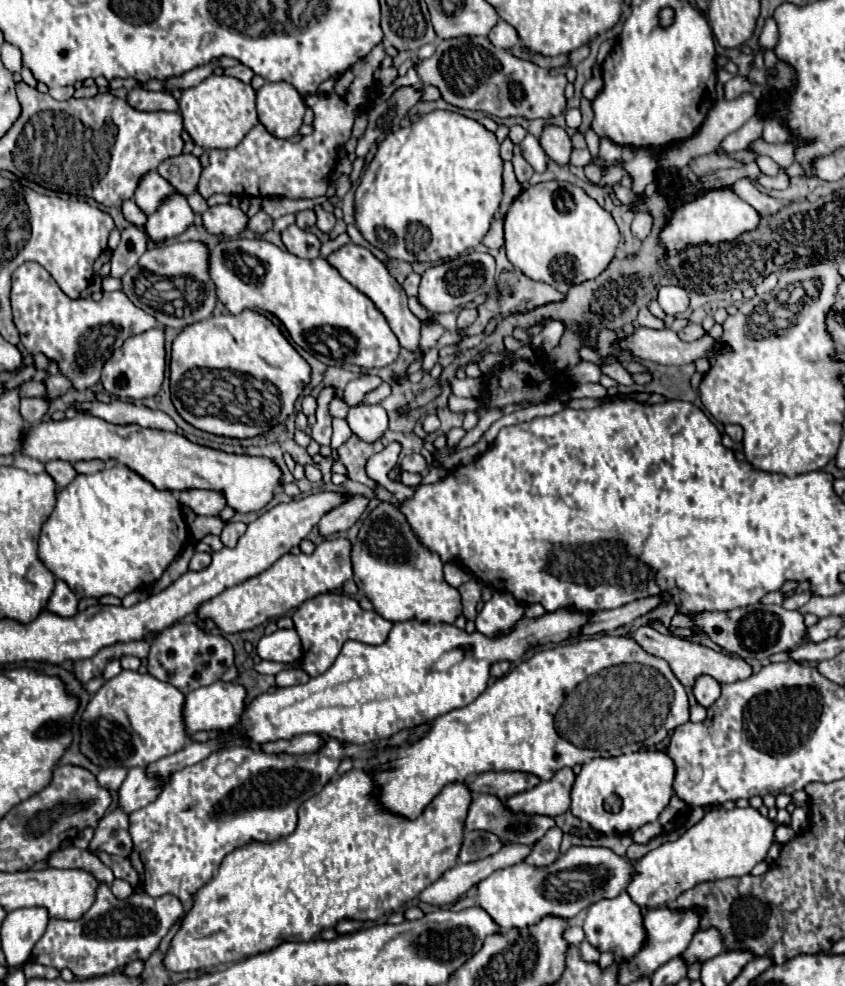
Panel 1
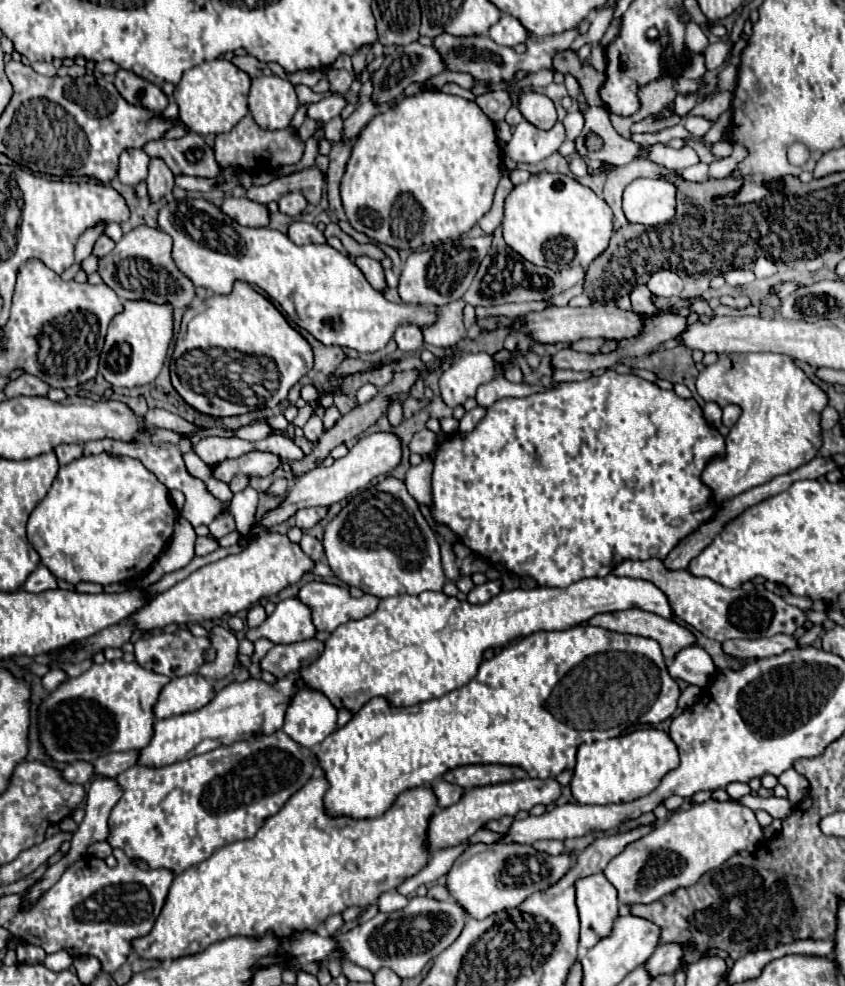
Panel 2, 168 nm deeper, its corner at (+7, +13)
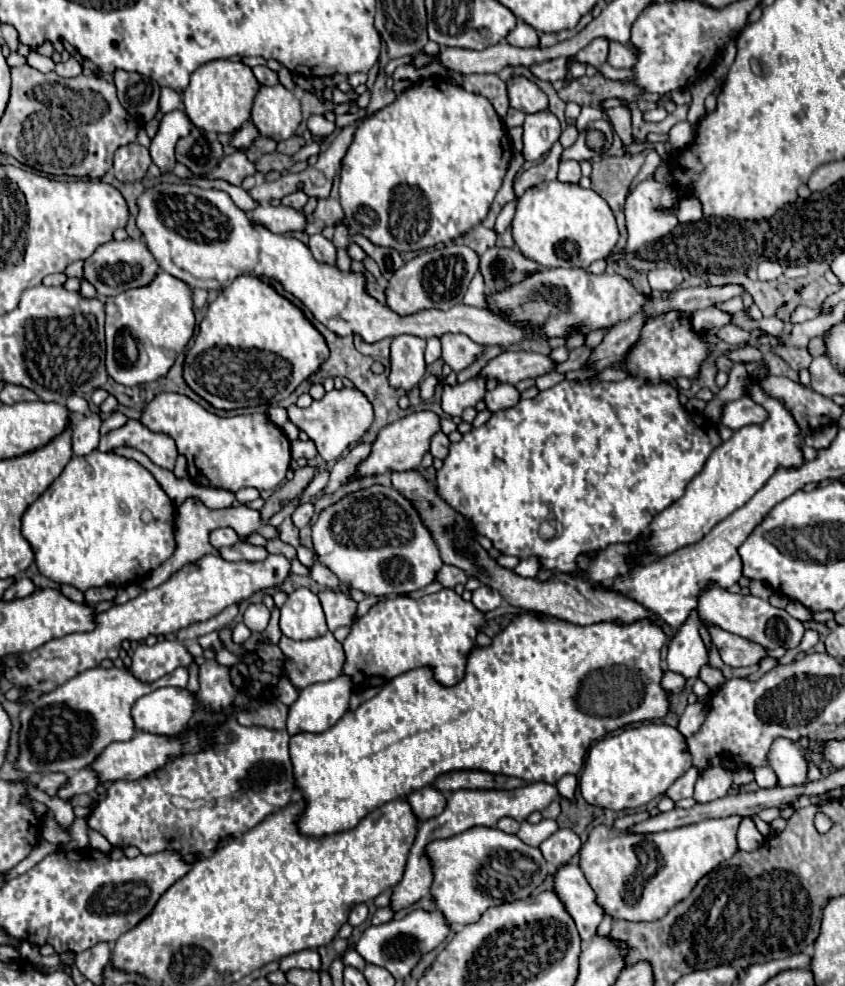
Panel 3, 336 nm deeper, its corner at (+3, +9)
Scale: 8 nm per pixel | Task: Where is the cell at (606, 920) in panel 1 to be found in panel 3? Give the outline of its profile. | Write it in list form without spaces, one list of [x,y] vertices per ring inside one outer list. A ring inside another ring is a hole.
[[[561,865],[553,875],[553,891],[573,917],[583,941],[589,941],[603,919],[603,909],[595,903],[595,891],[587,883],[579,865]]]

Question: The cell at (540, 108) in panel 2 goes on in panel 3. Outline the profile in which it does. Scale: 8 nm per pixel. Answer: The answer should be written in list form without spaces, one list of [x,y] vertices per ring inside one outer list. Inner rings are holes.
[[[511,75],[507,81],[507,93],[511,107],[523,111],[523,113],[537,113],[547,109],[547,95],[529,79],[521,75]]]

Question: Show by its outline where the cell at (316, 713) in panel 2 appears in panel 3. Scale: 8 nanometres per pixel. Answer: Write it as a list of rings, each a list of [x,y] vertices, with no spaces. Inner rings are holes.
[[[345,675],[305,687],[299,693],[299,699],[289,709],[287,731],[291,735],[299,731],[309,731],[309,733],[327,731],[349,709],[351,693],[353,693],[353,683],[349,683]]]

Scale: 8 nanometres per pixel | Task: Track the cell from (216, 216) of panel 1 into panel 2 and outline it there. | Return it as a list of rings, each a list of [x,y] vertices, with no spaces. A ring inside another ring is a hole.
[[[223,197],[219,209],[235,219],[239,225],[265,227],[269,223],[269,211],[265,205],[249,201],[247,197]]]

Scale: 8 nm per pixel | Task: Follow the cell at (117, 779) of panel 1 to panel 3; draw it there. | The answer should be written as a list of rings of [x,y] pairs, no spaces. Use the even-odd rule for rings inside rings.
[[[49,773],[49,775],[43,775],[37,783],[37,789],[45,791],[47,795],[55,795],[57,789],[67,781],[67,775],[65,773]]]

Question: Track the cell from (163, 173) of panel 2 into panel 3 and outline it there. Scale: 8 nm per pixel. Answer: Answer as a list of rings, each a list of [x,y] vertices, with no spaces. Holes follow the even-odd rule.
[[[175,109],[175,111],[165,113],[161,123],[159,123],[159,131],[151,139],[151,145],[149,145],[153,163],[159,165],[161,169],[165,169],[165,167],[173,169],[173,165],[175,165],[175,151],[173,151],[175,143],[181,137],[189,135],[189,131],[191,131],[191,121],[183,109]]]

